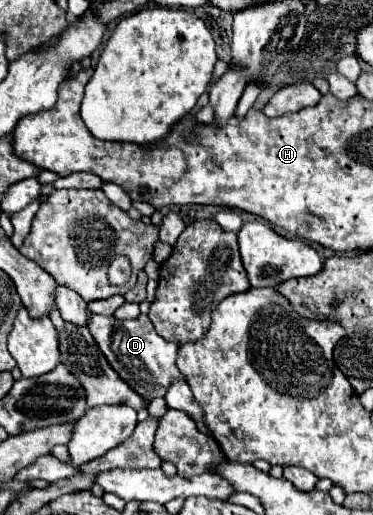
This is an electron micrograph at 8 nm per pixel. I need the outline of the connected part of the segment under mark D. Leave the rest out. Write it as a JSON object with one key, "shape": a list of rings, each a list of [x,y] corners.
{"shape":[[[89,313],[89,323],[87,323],[91,335],[95,337],[99,349],[105,353],[113,369],[133,387],[141,397],[155,399],[163,397],[169,383],[175,377],[181,377],[175,357],[177,357],[177,343],[165,341],[159,337],[153,329],[153,323],[149,323],[147,315],[139,315],[133,321],[121,321],[115,319],[113,315],[93,315]]]}

